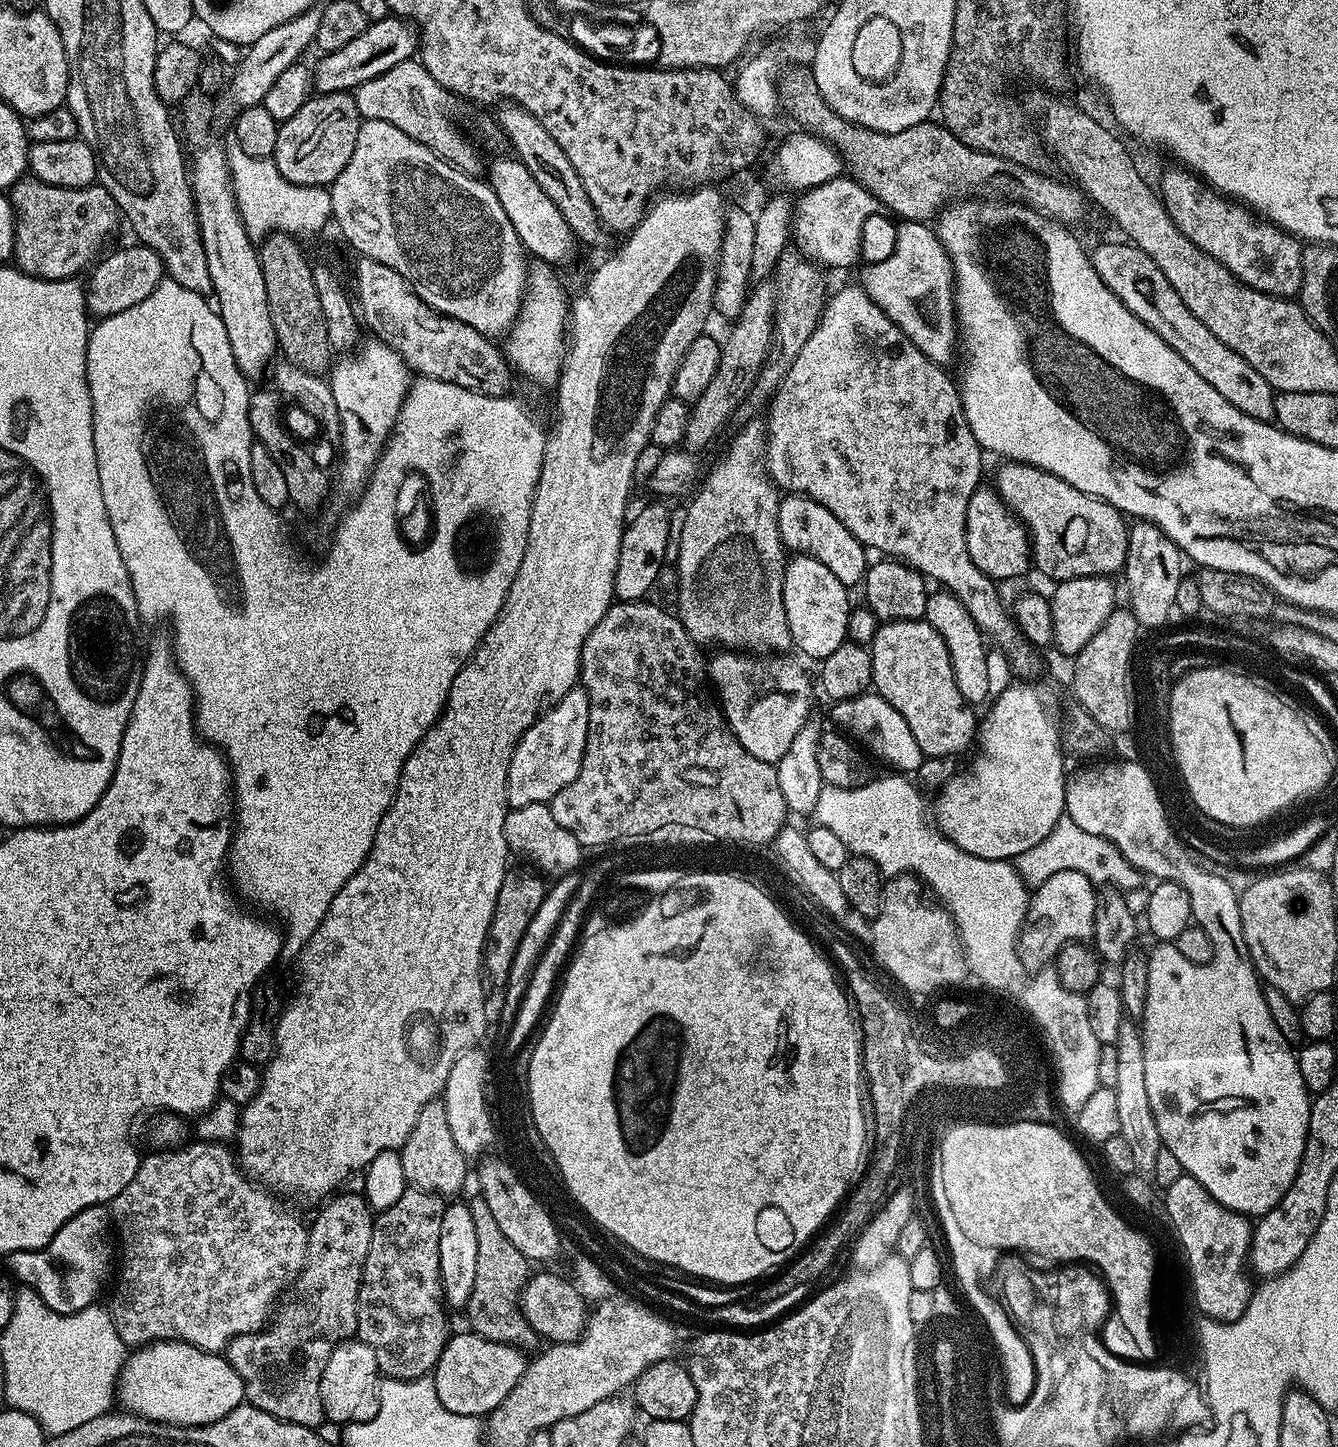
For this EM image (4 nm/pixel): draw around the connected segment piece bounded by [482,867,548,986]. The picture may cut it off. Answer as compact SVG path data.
M513 867L502 878L502 886L498 889L498 902L494 902L494 914L488 927L482 968L487 979L491 983L493 980L497 986L507 984L510 966L514 966L514 950L518 950L518 944L522 940L526 926L533 921L534 914L537 913L543 899L547 896L548 888L546 883L544 884L545 877L535 871L532 872L527 872L524 868Z

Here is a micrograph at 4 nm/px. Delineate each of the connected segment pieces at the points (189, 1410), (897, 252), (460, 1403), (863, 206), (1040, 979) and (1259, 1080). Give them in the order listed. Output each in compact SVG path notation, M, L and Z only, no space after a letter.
M156 1340L137 1347L133 1352L136 1353L133 1356L131 1353L124 1361L114 1393L123 1411L163 1424L180 1424L184 1428L196 1428L199 1424L209 1424L218 1422L218 1418L226 1418L230 1410L245 1403L242 1378L238 1378L238 1370L230 1366L227 1355L207 1352L181 1340Z
M905 220L897 223L896 241L892 244L892 253L885 260L872 264L864 272L862 286L866 294L877 306L936 364L948 366L952 360L952 351L958 348L958 323L956 320L956 297L954 295L954 277L952 275L952 263L948 257L948 251L942 246L942 242L935 231L927 223L918 220Z
M471 1330L460 1332L457 1336L456 1333L449 1335L448 1344L438 1358L432 1376L438 1402L442 1402L442 1406L454 1414L487 1417L524 1377L524 1356L525 1353L513 1344L487 1340Z
M844 174L837 180L807 189L801 196L804 197L795 201L792 217L791 235L794 237L795 247L825 269L854 267L860 260L864 227L867 226L868 219L878 211L876 199L857 180Z
M1044 966L1037 972L1040 973L1033 980L1025 982L1019 999L1027 1015L1050 1043L1050 1056L1054 1061L1054 1076L1058 1081L1058 1088L1060 1084L1060 1100L1069 1108L1069 1113L1075 1114L1089 1101L1090 1094L1094 1094L1094 1090L1100 1087L1098 1054L1102 1045L1098 1038L1094 1038L1094 1030L1090 1030L1087 999L1062 986L1055 967Z
M1226 926L1226 930L1216 930L1216 934L1224 934L1224 950L1214 950L1214 958L1209 964L1195 964L1187 958L1172 960L1172 980L1168 980L1168 984L1152 984L1152 988L1146 990L1146 1010L1142 1021L1146 1054L1146 1095L1150 1098L1150 1110L1154 1110L1154 1122L1158 1122L1160 1143L1170 1150L1170 1154L1174 1154L1174 1158L1178 1158L1178 1162L1182 1162L1185 1173L1202 1182L1202 1186L1206 1186L1209 1194L1222 1202L1222 1206L1249 1218L1259 1218L1278 1206L1282 1194L1290 1190L1294 1174L1298 1174L1302 1150L1306 1146L1312 1102L1308 1087L1302 1082L1293 1045L1282 1036L1282 1031L1278 1030L1270 1016L1262 981L1246 946L1242 926Z

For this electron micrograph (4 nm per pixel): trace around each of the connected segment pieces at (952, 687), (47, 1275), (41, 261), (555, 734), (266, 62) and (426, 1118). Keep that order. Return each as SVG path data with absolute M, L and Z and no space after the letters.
M924 618L918 620L890 620L881 623L880 629L874 634L870 645L872 654L872 688L876 695L886 698L886 702L890 702L890 706L894 706L894 710L898 710L898 714L902 714L902 718L906 718L911 732L914 734L914 742L918 742L918 746L924 752L925 757L929 756L950 756L959 757L959 752L964 752L968 747L973 747L974 741L978 736L978 716L975 716L973 705L964 700L962 694L959 693L958 685L954 680L954 672L951 670L950 654L947 653L946 642L943 641L942 634L938 632L934 626L927 623Z
M95 1204L70 1218L45 1248L39 1248L37 1252L17 1252L11 1257L10 1272L21 1285L32 1288L50 1306L50 1310L57 1317L72 1318L78 1310L93 1307L104 1288L104 1283L109 1283L114 1272L114 1229L112 1227L111 1211L103 1204Z
M28 174L10 189L10 199L16 211L16 245L12 251L15 267L43 282L79 277L76 275L105 251L104 243L122 224L119 206L98 182L88 188L63 188L50 186Z
M577 686L555 701L533 722L530 730L522 734L508 771L509 809L531 806L534 803L548 804L582 770L582 758L586 750L586 738L590 726L590 702L583 687Z
M308 8L298 18L290 22L282 22L282 26L274 26L274 30L262 34L258 42L247 45L244 61L236 73L231 73L225 89L217 99L219 112L228 120L233 119L237 113L246 108L259 107L266 93L274 86L274 78L282 74L282 70L290 70L301 59L300 56L309 47L316 43L320 13L316 8Z
M437 1098L422 1106L418 1114L418 1122L414 1122L414 1130L410 1130L410 1138L398 1149L403 1173L407 1183L421 1192L435 1192L441 1198L452 1198L455 1192L464 1188L464 1179L468 1176L469 1161L460 1153L454 1142L454 1134L450 1134L450 1122L446 1122L446 1106L443 1099Z

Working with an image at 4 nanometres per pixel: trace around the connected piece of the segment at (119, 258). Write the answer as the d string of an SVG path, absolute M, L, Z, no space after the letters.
M139 242L133 243L133 245L120 248L117 252L110 253L111 251L109 251L87 273L89 276L88 280L86 279L84 302L93 317L103 318L122 314L123 310L128 310L131 306L145 301L164 279L166 274L164 264L157 252Z

